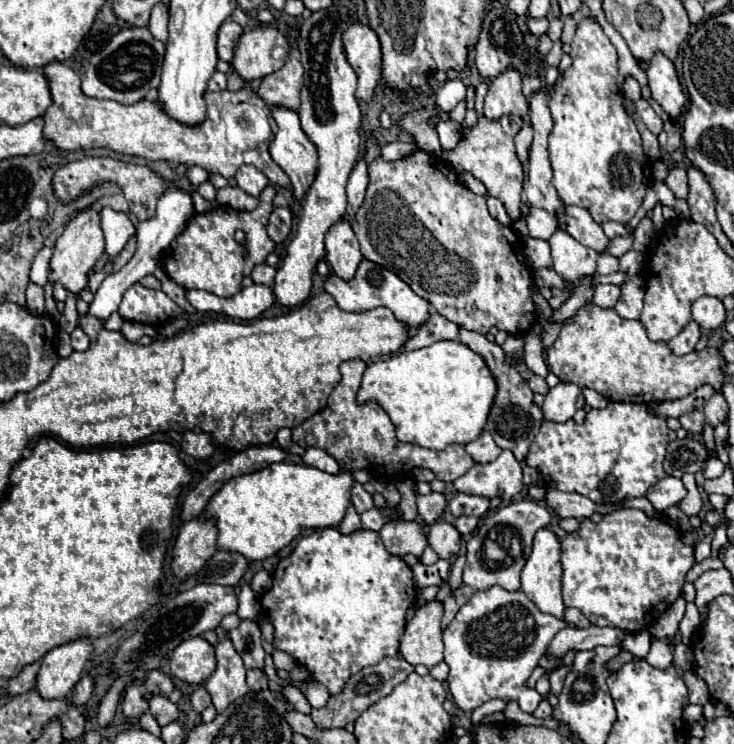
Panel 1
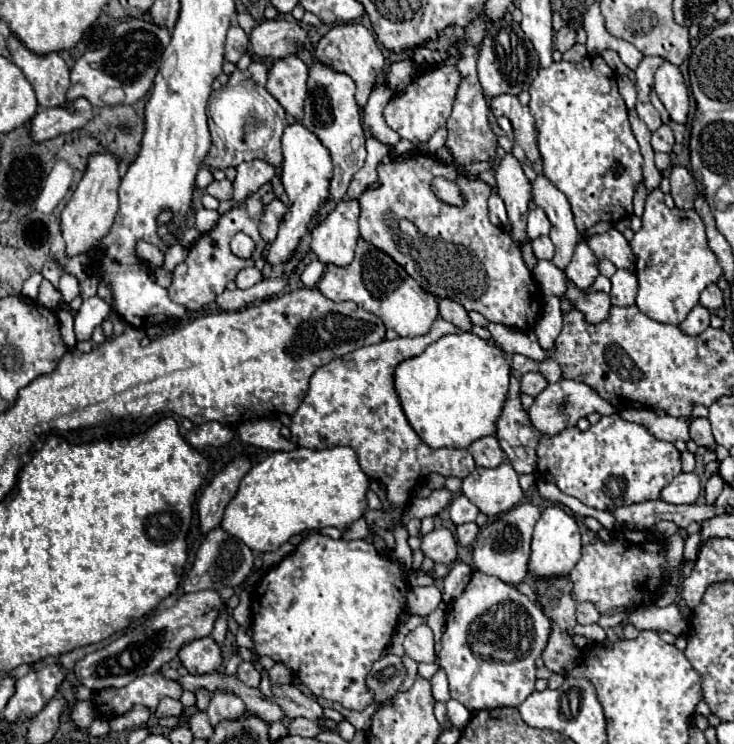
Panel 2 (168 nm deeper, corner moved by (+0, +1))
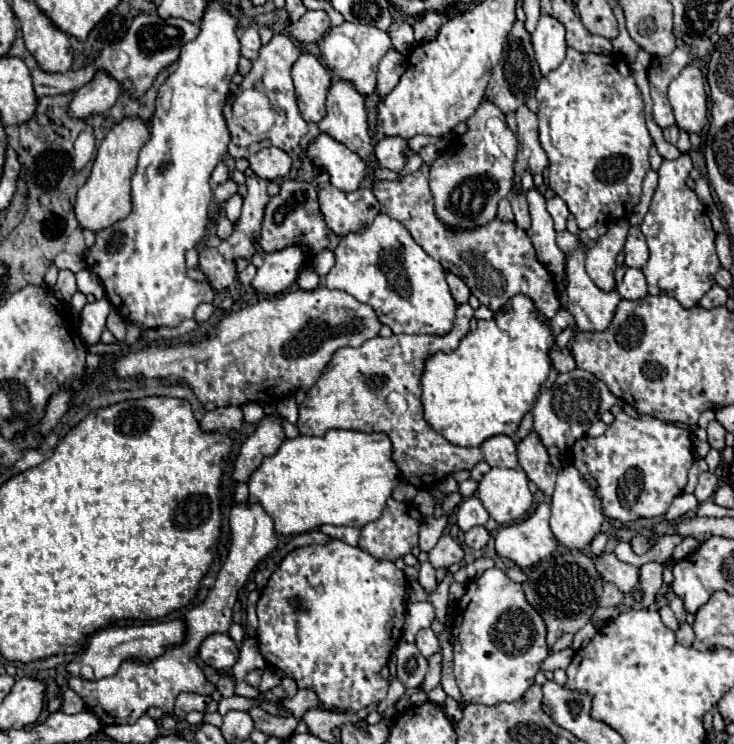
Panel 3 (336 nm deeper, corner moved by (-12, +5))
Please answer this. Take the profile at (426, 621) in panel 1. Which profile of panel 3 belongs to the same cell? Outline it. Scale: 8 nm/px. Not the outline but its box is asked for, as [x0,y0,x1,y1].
[416,629,440,659]

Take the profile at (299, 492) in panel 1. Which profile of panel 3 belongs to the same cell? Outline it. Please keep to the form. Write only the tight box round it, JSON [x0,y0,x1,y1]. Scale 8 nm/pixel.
[250,429,400,535]

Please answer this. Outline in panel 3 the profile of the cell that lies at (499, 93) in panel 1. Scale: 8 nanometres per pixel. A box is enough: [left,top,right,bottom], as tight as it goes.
[512,107,548,193]

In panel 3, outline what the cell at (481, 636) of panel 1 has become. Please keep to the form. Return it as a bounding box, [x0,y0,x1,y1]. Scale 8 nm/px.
[452,567,548,705]

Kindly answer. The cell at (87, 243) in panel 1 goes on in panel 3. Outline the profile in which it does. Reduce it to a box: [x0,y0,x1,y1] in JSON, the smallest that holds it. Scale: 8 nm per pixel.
[76,117,150,231]

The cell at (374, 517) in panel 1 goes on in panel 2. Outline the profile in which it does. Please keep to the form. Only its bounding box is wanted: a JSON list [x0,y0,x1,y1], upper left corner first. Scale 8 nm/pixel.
[344,517,368,539]

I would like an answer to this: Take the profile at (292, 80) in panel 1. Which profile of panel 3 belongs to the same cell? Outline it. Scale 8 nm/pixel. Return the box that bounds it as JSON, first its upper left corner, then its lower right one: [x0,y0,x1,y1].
[292,53,332,123]

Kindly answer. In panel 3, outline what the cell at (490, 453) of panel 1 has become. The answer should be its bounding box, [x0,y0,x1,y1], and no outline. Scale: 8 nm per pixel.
[480,435,518,469]

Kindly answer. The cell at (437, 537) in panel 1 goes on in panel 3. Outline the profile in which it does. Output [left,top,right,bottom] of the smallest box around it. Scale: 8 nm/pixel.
[428,535,464,569]

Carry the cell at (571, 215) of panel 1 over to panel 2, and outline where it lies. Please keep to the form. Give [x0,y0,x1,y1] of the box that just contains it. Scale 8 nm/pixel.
[586,227,634,267]

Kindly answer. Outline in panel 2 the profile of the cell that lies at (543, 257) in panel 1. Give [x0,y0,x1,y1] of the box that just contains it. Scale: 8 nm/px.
[532,237,554,259]

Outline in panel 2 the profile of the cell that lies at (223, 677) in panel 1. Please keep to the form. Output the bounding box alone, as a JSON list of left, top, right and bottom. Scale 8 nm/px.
[208,691,246,725]

